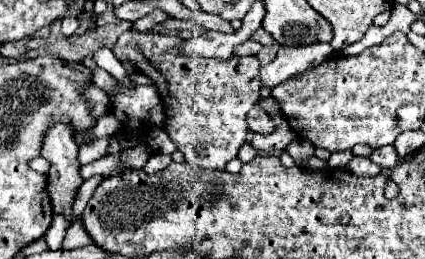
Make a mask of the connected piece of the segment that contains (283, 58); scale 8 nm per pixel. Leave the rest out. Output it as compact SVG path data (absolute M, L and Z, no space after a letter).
M317 42L317 44L311 44L311 46L293 46L293 48L281 46L275 60L259 68L261 86L273 88L273 86L277 86L279 82L283 82L291 76L297 76L297 74L301 74L309 68L319 66L333 52L335 50L325 42Z

